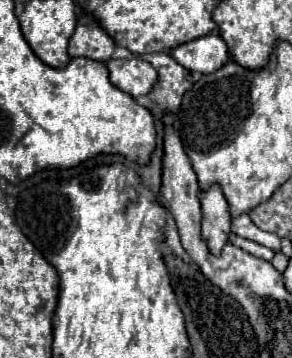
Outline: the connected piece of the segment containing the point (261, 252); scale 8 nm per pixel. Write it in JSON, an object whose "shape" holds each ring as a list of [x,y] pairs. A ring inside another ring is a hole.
{"shape":[[[231,234],[231,242],[233,242],[235,246],[239,246],[241,250],[245,250],[245,252],[257,256],[257,258],[263,258],[263,260],[267,260],[267,262],[271,262],[273,256],[275,256],[275,252],[273,252],[271,248],[265,248],[265,246],[257,244],[257,242],[251,242],[251,240],[239,238],[239,236],[235,236],[235,234]]]}

